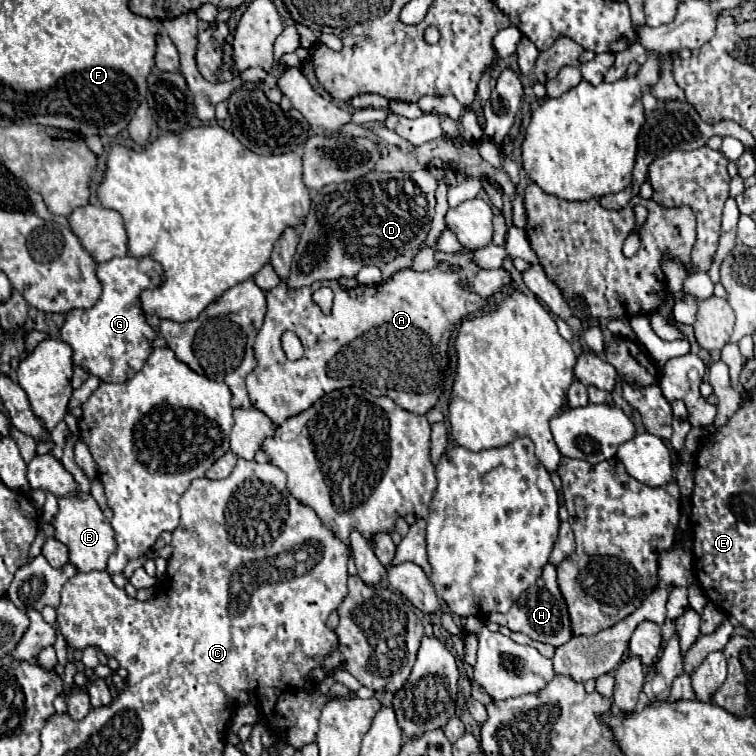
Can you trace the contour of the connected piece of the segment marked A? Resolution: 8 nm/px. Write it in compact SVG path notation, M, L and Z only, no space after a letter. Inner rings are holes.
M435 252L435 260L447 262L457 270L433 268L427 272L415 272L407 268L397 272L387 282L381 282L375 286L357 286L351 290L339 288L339 282L335 280L317 282L313 286L305 286L299 290L289 290L287 284L281 282L279 286L269 290L265 322L253 346L257 366L247 376L247 392L249 392L251 404L257 410L265 412L277 426L277 424L283 424L287 418L297 416L307 408L311 408L323 394L329 394L345 386L359 386L369 390L375 396L389 396L403 410L409 410L415 414L425 414L427 410L431 410L443 390L443 370L449 364L447 344L451 340L453 328L465 316L475 314L487 304L485 298L471 294L459 286L459 280L469 278L479 270L477 264L471 260L471 254ZM321 286L333 288L333 294L335 294L333 312L329 316L325 316L311 300L311 294ZM285 330L295 332L305 350L305 354L295 362L291 362L281 348L281 334Z

